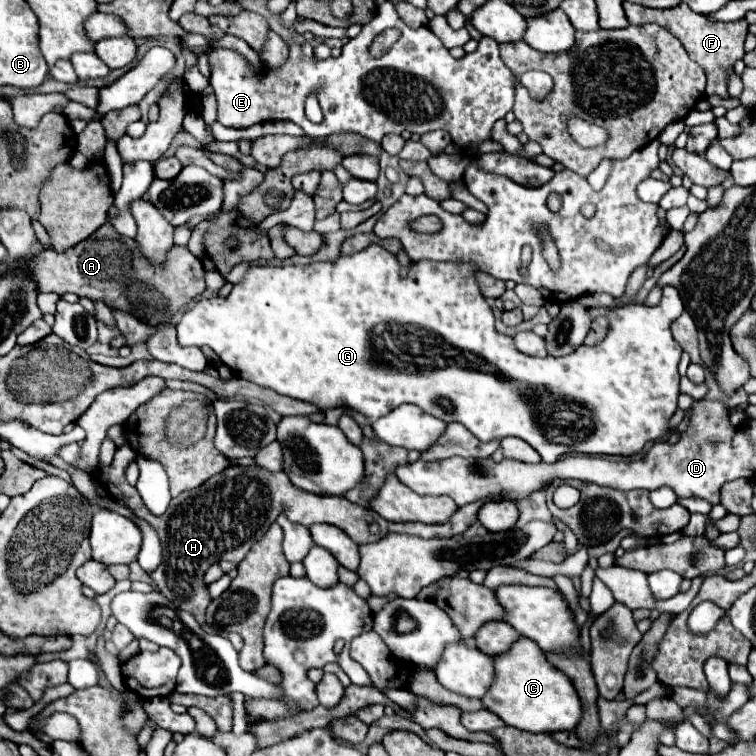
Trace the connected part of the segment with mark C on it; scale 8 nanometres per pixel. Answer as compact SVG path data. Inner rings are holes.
M520 637L514 645L494 657L494 685L482 697L484 709L496 713L506 725L530 731L530 733L556 733L556 731L572 731L578 725L578 717L582 717L578 695L574 693L574 685L570 679L554 669L542 653L534 645L534 641L526 641Z

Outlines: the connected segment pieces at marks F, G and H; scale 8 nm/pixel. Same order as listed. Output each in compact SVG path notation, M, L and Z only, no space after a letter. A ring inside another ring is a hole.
M624 1L624 11L626 11L630 25L658 23L658 25L666 27L670 33L674 33L680 39L680 43L684 45L684 49L688 51L690 59L696 61L704 69L704 73L708 77L706 95L720 95L720 97L728 95L726 69L732 69L734 63L744 57L744 39L748 33L746 19L740 19L734 23L712 23L712 21L706 21L706 17L694 13L686 3L680 3L674 9L650 9L650 7L642 7L642 5Z
M370 245L368 249L350 255L350 257L338 257L334 263L310 263L310 265L252 265L244 279L236 283L228 297L202 297L192 309L188 309L182 319L178 321L178 341L180 345L198 345L198 347L210 347L224 365L232 369L234 375L244 377L260 387L274 389L276 393L282 393L286 397L294 397L300 401L314 403L320 409L334 409L334 407L352 407L358 413L380 419L388 415L392 409L400 407L402 403L412 403L424 409L426 413L442 419L442 421L458 421L468 431L472 431L480 441L490 439L504 439L504 437L520 437L526 443L530 443L542 457L544 463L556 463L560 455L568 453L588 453L588 455L634 455L644 449L648 441L660 439L668 433L668 421L678 409L678 395L680 395L680 375L678 375L678 361L682 355L682 347L672 337L670 325L680 317L684 311L684 305L678 297L678 291L674 287L662 289L662 301L656 307L646 307L640 303L630 303L612 309L608 315L608 335L602 343L594 347L580 345L574 353L566 357L528 357L516 351L514 339L496 333L494 329L494 313L486 299L482 297L476 277L476 269L470 269L470 265L442 265L436 261L418 261L412 263L406 277L400 275L400 263L398 259L388 253L384 247Z
M126 443L122 447L118 447L112 465L108 465L108 467L98 465L98 469L92 471L92 477L106 487L110 497L124 501L134 511L136 517L144 519L158 533L160 543L162 543L162 563L158 565L156 571L150 573L150 577L164 597L170 597L178 609L186 609L188 613L192 613L196 617L196 621L208 633L216 633L216 629L208 626L205 619L206 607L210 603L210 595L208 595L206 585L204 585L206 569L212 563L222 561L222 559L232 559L232 561L244 559L246 553L250 551L250 547L268 531L268 527L276 521L276 517L282 511L286 513L286 517L290 521L306 525L306 527L310 527L314 523L336 525L342 531L346 531L352 541L356 541L358 545L364 545L364 541L378 541L390 531L418 535L424 539L460 535L476 521L478 509L486 501L494 499L494 497L488 497L484 501L464 505L450 517L448 523L440 523L440 525L392 523L392 521L382 519L378 513L348 501L346 497L306 493L306 491L294 487L284 471L270 473L270 471L258 469L258 467L230 465L230 467L226 467L226 471L214 475L210 481L206 481L198 489L180 493L176 499L172 499L166 513L156 517L148 511L148 507L144 505L136 487L132 487L124 477L124 471L136 456L136 451ZM284 505L296 505L296 509L294 507L284 509ZM374 527L376 527L376 533L372 531Z

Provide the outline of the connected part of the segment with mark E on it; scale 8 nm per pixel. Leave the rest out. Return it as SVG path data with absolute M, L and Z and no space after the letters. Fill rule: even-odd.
M384 1L378 7L378 13L374 21L362 27L358 37L350 39L342 55L338 59L316 59L312 45L298 45L292 43L288 47L288 59L280 67L262 67L260 71L248 63L246 57L232 49L212 49L208 47L204 53L208 57L210 69L212 69L212 87L218 99L218 123L224 127L232 129L246 129L256 123L264 121L292 121L304 129L304 133L312 139L318 137L328 137L332 133L358 133L374 143L380 143L384 135L396 133L400 135L402 131L418 133L424 135L428 131L436 129L446 129L452 135L452 141L468 151L476 151L478 143L484 139L490 139L492 125L496 119L502 119L514 105L514 87L516 82L526 87L533 99L542 100L546 93L552 89L552 77L542 71L531 70L523 80L523 74L514 75L498 55L498 43L494 39L482 37L478 49L474 53L464 55L462 59L454 59L450 51L440 43L440 39L428 29L410 29L404 25L404 21L398 17L394 5L390 1ZM388 27L398 27L402 29L402 37L382 55L382 57L372 57L368 55L368 49L374 41L376 35L380 35ZM312 91L318 91L320 107L324 113L324 121L320 125L314 125L306 119L304 115L304 99Z

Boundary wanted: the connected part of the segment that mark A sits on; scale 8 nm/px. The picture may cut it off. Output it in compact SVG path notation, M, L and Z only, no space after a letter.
M102 225L66 253L54 253L52 249L42 251L36 259L28 261L28 269L38 283L40 293L76 293L78 297L88 297L92 301L98 299L114 309L124 309L150 325L168 323L176 311L204 291L204 267L186 247L174 245L166 265L152 267L148 261L142 261L134 239L118 237L110 225Z

